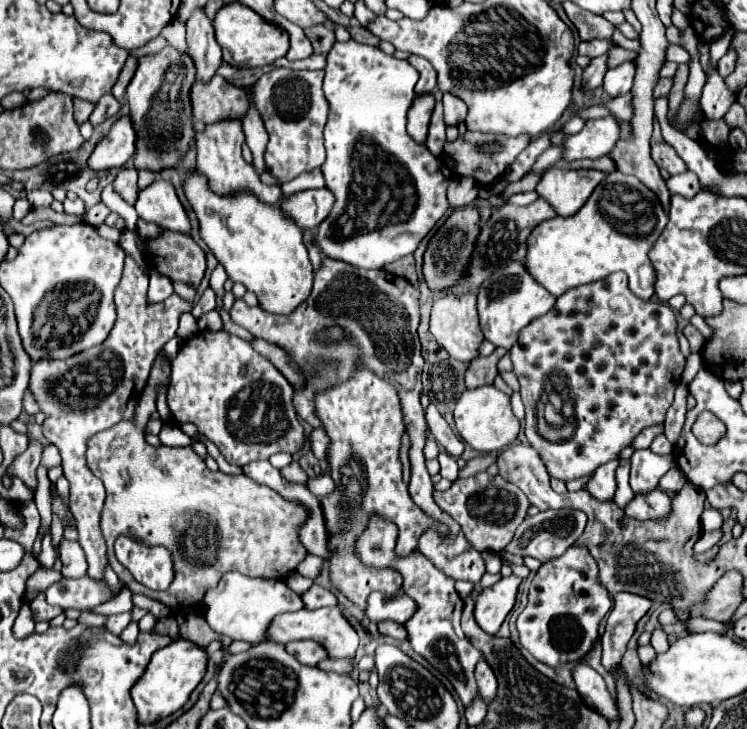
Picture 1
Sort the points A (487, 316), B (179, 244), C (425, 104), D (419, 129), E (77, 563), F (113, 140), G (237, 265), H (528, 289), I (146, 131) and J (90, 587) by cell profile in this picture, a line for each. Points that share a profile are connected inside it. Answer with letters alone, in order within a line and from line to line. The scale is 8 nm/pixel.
A H
B
C D
E
F
G
I
J

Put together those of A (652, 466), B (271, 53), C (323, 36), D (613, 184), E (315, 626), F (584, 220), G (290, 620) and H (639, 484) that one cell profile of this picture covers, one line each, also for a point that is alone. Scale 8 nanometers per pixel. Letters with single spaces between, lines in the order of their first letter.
A H
B
C
D F
E G

